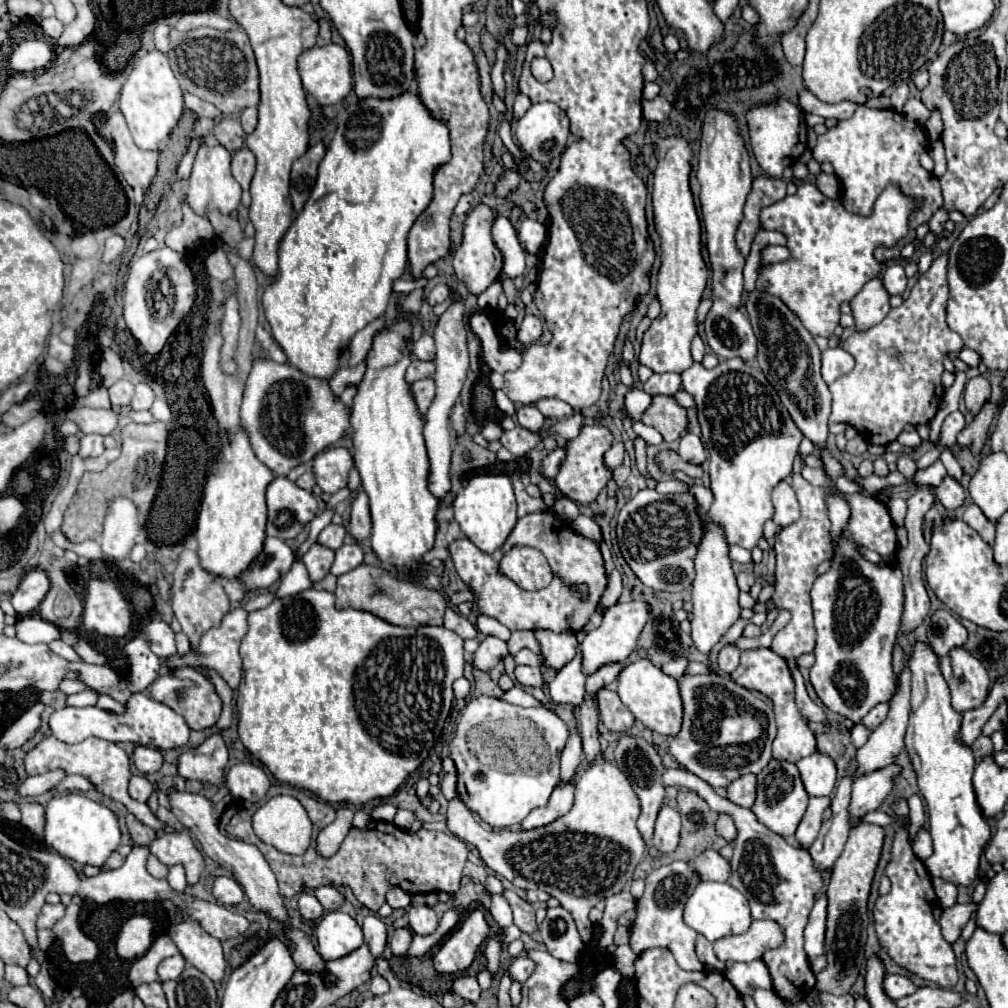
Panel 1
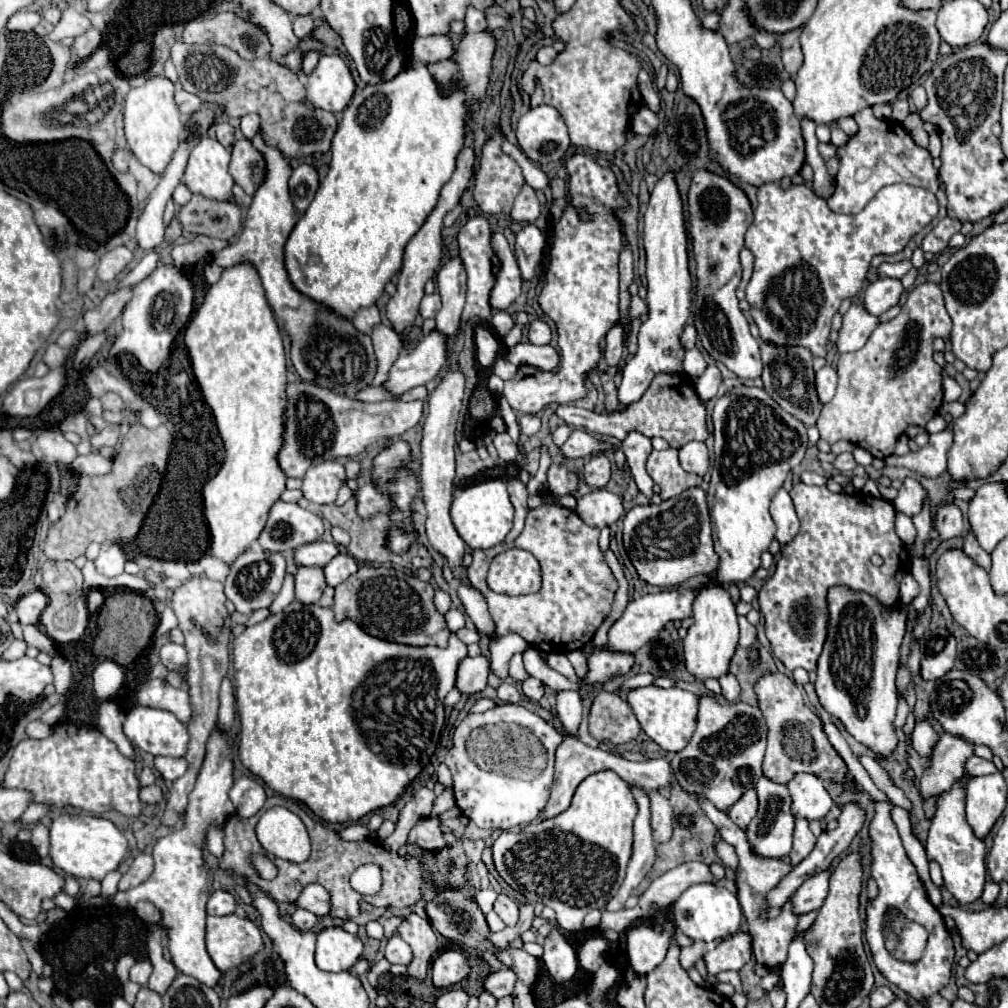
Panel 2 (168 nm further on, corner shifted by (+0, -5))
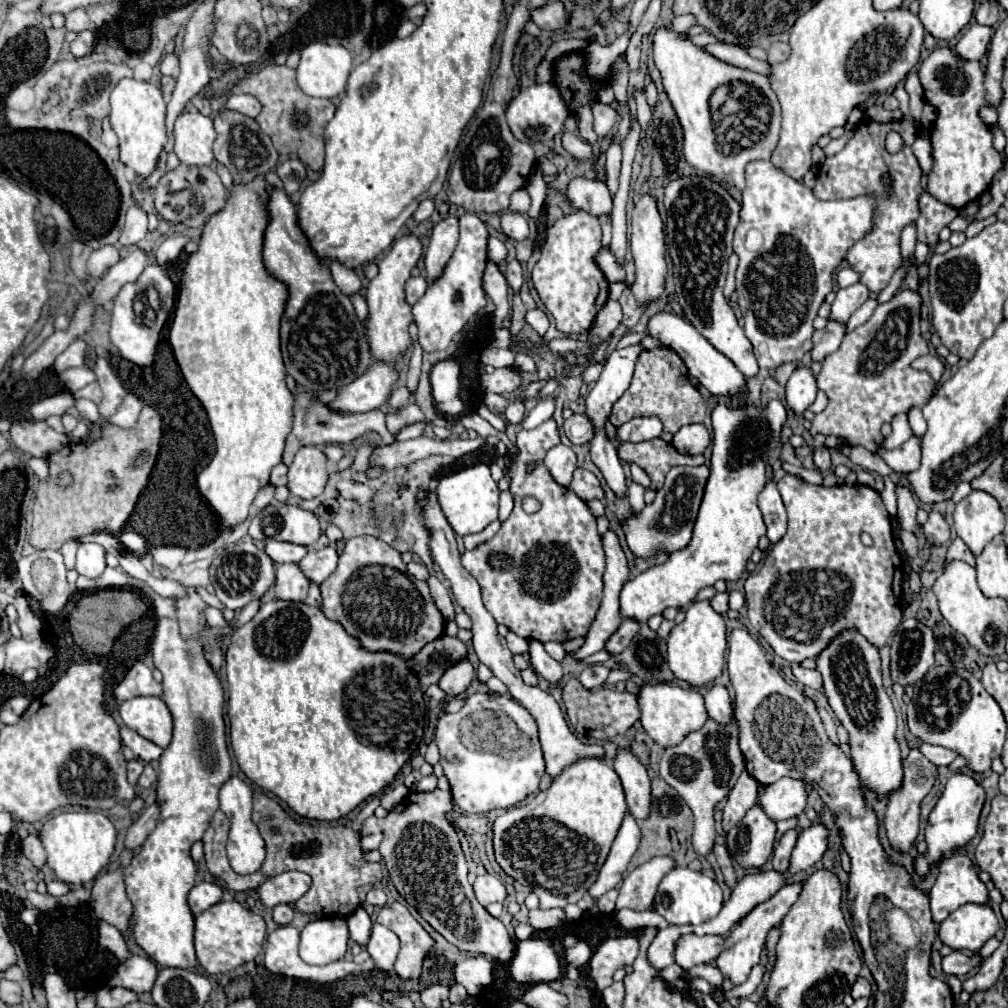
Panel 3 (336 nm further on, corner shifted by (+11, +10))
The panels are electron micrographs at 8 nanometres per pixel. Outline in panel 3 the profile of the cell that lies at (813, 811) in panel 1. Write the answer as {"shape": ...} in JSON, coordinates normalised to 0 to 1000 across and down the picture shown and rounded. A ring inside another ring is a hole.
{"shape":[[[783,823],[773,835],[771,835],[771,841],[767,845],[767,861],[771,865],[779,865],[783,861],[783,849],[787,845],[787,839],[789,839],[789,833],[791,833],[791,827],[789,823]]]}

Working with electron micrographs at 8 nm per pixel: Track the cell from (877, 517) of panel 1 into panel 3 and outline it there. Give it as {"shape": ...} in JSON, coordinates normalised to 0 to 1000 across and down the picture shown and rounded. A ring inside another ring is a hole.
{"shape":[[[779,470],[771,478],[771,486],[781,504],[783,524],[781,530],[761,546],[755,565],[747,567],[739,577],[739,595],[747,623],[765,639],[769,649],[789,659],[795,659],[799,653],[811,653],[836,625],[850,625],[868,643],[876,643],[896,613],[896,556],[890,548],[884,516],[874,492],[854,480],[850,480],[850,484],[840,480],[818,484],[797,478],[785,470]],[[858,526],[864,530],[866,542],[854,540],[852,530]],[[813,565],[828,569],[803,569]]]}

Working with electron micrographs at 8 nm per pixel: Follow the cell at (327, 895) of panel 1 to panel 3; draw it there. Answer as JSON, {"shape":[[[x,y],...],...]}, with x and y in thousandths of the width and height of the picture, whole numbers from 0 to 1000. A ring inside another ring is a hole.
{"shape":[[[291,863],[265,871],[261,877],[255,879],[255,889],[259,897],[271,901],[275,897],[291,897],[305,885],[307,879],[309,879],[309,869]]]}

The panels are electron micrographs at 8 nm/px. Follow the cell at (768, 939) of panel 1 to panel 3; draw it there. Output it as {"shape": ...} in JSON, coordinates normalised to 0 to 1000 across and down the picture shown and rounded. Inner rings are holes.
{"shape":[[[678,927],[670,935],[670,954],[684,962],[689,956],[701,956],[713,948],[717,942],[715,929],[691,929],[691,927]]]}

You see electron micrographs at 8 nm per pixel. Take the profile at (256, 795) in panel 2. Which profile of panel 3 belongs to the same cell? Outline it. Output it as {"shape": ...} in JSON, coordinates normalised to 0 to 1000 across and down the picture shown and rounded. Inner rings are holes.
{"shape":[[[229,770],[219,786],[217,786],[217,794],[219,794],[219,806],[227,812],[229,815],[229,823],[227,823],[227,831],[225,831],[225,849],[229,855],[229,861],[235,867],[249,867],[255,865],[263,853],[263,835],[253,819],[253,815],[249,813],[249,782],[237,774],[235,770]]]}

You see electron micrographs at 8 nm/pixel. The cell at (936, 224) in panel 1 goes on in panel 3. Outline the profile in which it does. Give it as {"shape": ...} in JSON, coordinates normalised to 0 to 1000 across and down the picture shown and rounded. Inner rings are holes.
{"shape":[[[916,190],[912,196],[912,216],[910,216],[910,238],[920,244],[930,244],[932,228],[941,224],[949,214],[949,208],[928,198],[922,190]]]}

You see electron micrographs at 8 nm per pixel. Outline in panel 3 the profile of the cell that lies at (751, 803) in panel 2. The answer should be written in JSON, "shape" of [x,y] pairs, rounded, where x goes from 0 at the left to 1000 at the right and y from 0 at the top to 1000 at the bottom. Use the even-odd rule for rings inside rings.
{"shape":[[[735,766],[729,782],[721,790],[721,798],[717,802],[717,823],[723,825],[737,810],[741,808],[743,802],[751,796],[751,774],[743,766]]]}

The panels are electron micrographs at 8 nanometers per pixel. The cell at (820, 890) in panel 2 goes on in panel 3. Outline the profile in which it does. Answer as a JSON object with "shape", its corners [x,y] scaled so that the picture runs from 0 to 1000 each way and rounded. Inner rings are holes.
{"shape":[[[797,875],[793,877],[783,877],[783,879],[777,879],[767,891],[751,897],[741,909],[737,909],[729,921],[725,921],[723,929],[719,931],[719,940],[717,944],[711,948],[711,960],[715,962],[717,970],[725,972],[727,976],[737,976],[741,970],[743,970],[743,964],[749,956],[753,956],[753,950],[755,950],[755,944],[759,940],[759,931],[763,927],[763,923],[767,919],[773,919],[777,909],[783,905],[783,901],[789,897],[793,885],[795,885],[795,879]]]}

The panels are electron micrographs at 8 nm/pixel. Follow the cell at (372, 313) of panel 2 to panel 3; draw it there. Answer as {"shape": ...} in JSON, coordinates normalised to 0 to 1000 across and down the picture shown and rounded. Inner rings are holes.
{"shape":[[[326,260],[326,266],[328,266],[328,270],[330,270],[330,278],[334,280],[334,284],[336,284],[342,292],[356,290],[358,278],[356,278],[356,274],[354,274],[348,266],[344,266],[344,264],[338,262],[338,260]]]}

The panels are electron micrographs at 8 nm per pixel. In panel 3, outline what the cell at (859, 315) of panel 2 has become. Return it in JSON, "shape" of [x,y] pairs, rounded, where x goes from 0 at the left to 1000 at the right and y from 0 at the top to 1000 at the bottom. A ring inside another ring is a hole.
{"shape":[[[824,317],[820,319],[820,323],[816,327],[809,327],[805,357],[816,359],[818,353],[822,353],[824,349],[828,349],[832,345],[836,333],[838,333],[838,321],[824,321]]]}

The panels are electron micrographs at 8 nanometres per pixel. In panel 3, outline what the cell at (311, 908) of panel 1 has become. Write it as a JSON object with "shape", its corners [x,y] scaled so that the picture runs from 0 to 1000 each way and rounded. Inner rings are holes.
{"shape":[[[275,897],[275,899],[271,901],[271,913],[273,913],[273,917],[277,917],[277,919],[289,917],[291,907],[293,907],[293,903],[291,903],[287,897]]]}

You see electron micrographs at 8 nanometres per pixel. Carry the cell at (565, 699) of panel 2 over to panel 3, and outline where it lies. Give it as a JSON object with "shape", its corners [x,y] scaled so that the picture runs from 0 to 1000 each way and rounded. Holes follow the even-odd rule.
{"shape":[[[525,635],[525,651],[527,651],[527,661],[535,671],[539,671],[543,677],[553,679],[559,673],[557,659],[549,655],[541,645],[535,635]]]}

